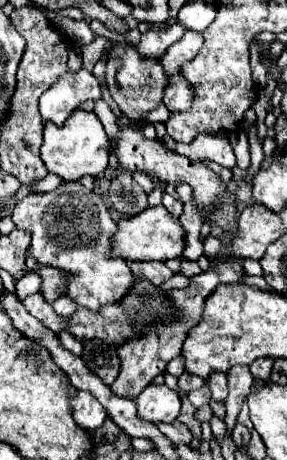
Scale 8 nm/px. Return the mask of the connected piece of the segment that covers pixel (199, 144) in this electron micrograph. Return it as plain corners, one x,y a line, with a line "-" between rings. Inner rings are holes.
198,134
190,144
178,144
170,136
166,136
166,148
174,150
186,158
192,158
192,160
212,160
224,168
236,166
236,156
234,156
232,146
226,136

